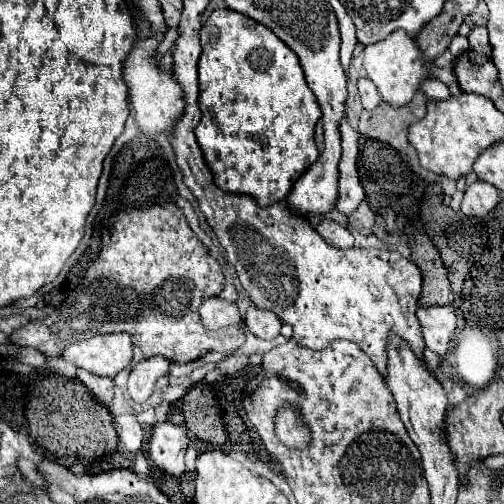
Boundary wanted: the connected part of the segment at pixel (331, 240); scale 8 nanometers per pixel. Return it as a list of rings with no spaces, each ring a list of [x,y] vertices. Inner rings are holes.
[[[322,220],[318,224],[318,234],[334,248],[352,248],[354,246],[354,236],[340,224],[336,224],[334,220]]]

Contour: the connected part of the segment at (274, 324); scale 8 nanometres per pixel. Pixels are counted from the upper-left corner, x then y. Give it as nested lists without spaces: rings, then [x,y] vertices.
[[[256,306],[248,308],[248,312],[244,316],[244,324],[258,338],[276,338],[280,334],[280,328],[282,328],[282,322],[274,312],[262,310]]]

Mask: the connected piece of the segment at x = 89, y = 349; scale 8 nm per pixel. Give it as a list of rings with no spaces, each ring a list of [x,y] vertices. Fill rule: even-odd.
[[[102,334],[68,346],[64,350],[64,360],[96,376],[114,378],[132,362],[132,348],[130,334]]]

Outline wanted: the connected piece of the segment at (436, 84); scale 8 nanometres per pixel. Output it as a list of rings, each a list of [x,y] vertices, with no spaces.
[[[426,80],[426,82],[420,86],[420,92],[422,92],[426,98],[432,98],[432,100],[450,98],[450,90],[448,90],[448,86],[442,84],[440,80]]]

